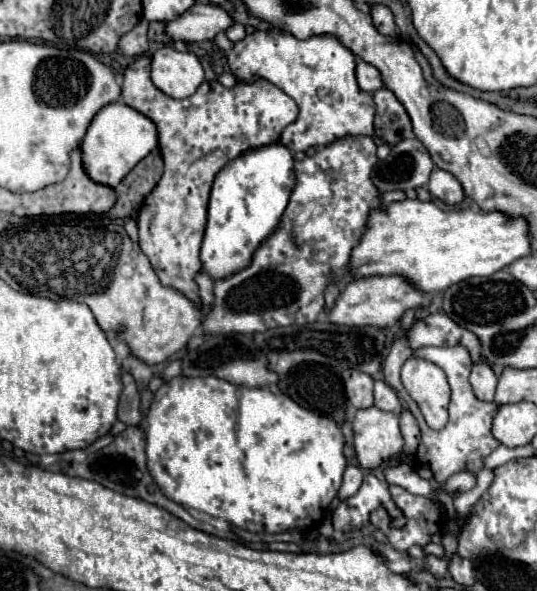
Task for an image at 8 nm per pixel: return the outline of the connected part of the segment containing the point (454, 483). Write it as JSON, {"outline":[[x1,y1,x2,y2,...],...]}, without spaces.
{"outline":[[459,472,459,474,453,474,453,476,447,480,445,488,451,490,451,492,455,492,455,490,467,492,471,490,471,488,475,488,475,484,477,484,475,474,471,474,471,472]]}

